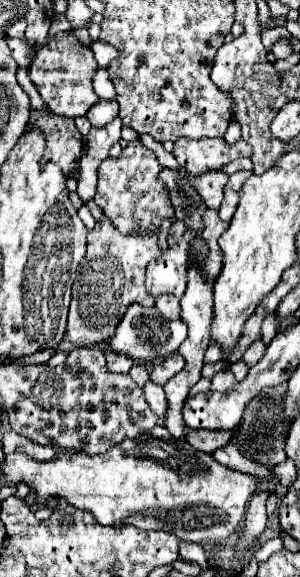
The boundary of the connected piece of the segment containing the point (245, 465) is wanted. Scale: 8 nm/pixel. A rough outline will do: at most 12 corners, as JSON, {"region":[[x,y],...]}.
{"region":[[235,443],[215,451],[215,459],[231,469],[265,479],[267,467],[247,459]]}

